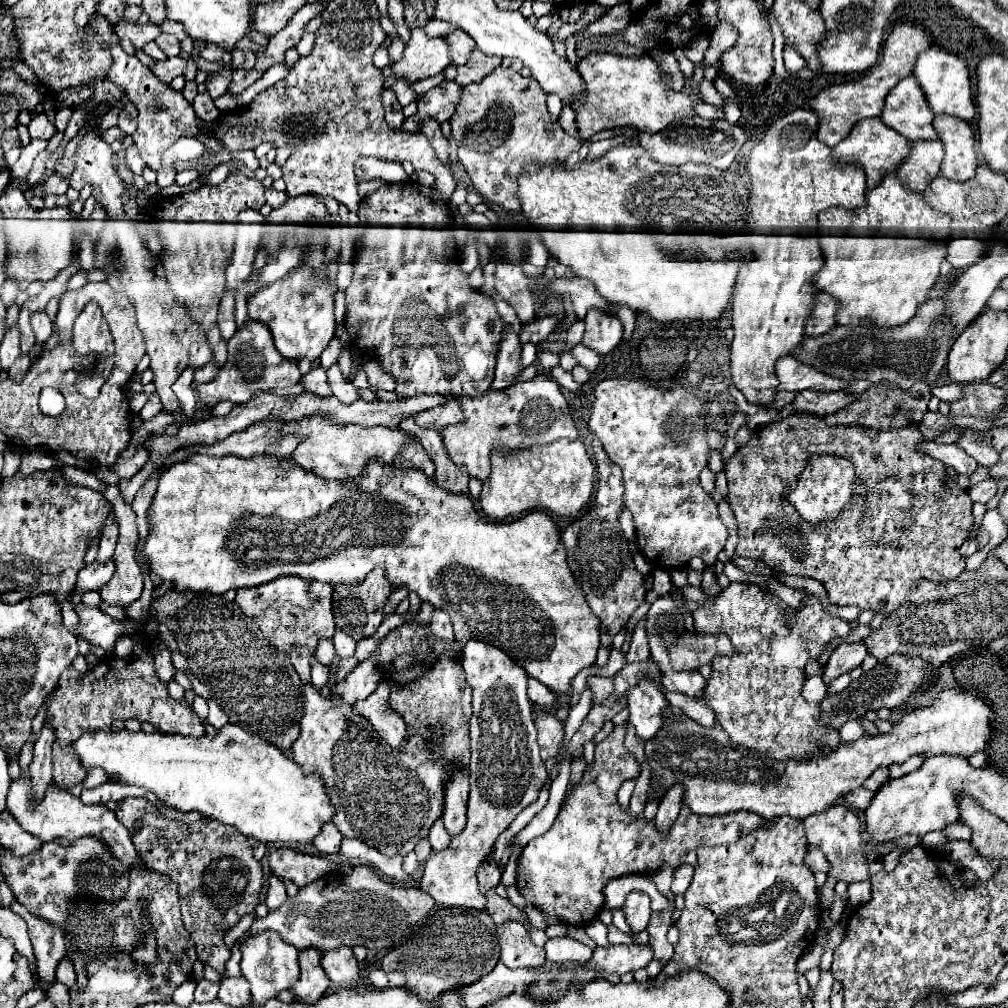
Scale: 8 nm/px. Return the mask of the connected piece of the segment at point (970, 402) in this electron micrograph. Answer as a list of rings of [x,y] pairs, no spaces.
[[[984,382],[966,384],[964,392],[964,400],[950,404],[952,414],[988,418],[988,412],[998,412],[1006,404],[1006,392],[998,386],[990,386]]]

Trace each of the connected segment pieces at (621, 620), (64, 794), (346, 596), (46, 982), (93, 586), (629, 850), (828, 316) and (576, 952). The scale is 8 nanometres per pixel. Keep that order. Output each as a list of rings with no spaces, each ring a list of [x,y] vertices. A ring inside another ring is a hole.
[[[592,440],[592,450],[598,468],[598,490],[594,506],[580,520],[576,520],[564,530],[562,544],[568,552],[568,566],[574,574],[574,580],[582,588],[590,610],[600,620],[600,644],[612,648],[612,638],[624,628],[630,614],[644,602],[646,586],[644,576],[634,568],[632,554],[628,550],[628,540],[618,524],[618,516],[624,510],[622,472],[616,464],[608,460],[598,440]]]
[[[20,772],[20,776],[16,780],[10,782],[10,790],[6,796],[6,810],[18,820],[18,824],[28,830],[32,836],[40,838],[42,842],[48,840],[76,840],[80,836],[88,836],[88,834],[96,834],[100,836],[100,840],[104,840],[110,846],[110,852],[124,862],[124,866],[140,866],[138,854],[132,846],[130,834],[128,830],[122,826],[122,822],[118,822],[116,814],[112,810],[108,810],[104,804],[92,804],[86,806],[80,802],[78,796],[74,796],[70,790],[56,786],[54,782],[46,788],[44,798],[34,800],[32,798],[32,778],[28,778],[24,772]]]
[[[374,568],[364,582],[358,584],[336,584],[332,594],[332,612],[336,618],[336,626],[342,628],[346,634],[350,634],[356,642],[360,638],[372,636],[380,622],[384,620],[384,606],[388,602],[388,596],[392,594],[392,584],[386,578],[382,568]]]
[[[14,902],[10,906],[10,910],[16,912],[18,916],[22,916],[28,922],[30,939],[37,960],[36,968],[38,976],[40,976],[40,986],[46,992],[56,982],[54,972],[56,972],[58,962],[62,958],[68,958],[66,938],[60,932],[60,928],[56,928],[54,924],[28,914],[26,908],[20,902]]]
[[[110,560],[108,564],[100,564],[100,562],[94,562],[86,568],[82,568],[78,572],[78,580],[76,580],[76,588],[74,588],[74,594],[70,598],[72,606],[80,606],[82,604],[82,596],[90,590],[100,590],[110,578],[112,578],[112,572],[114,572],[114,562]]]
[[[620,724],[620,726],[614,726],[614,730],[608,734],[606,740],[596,744],[594,762],[586,766],[582,780],[576,786],[568,788],[552,828],[544,836],[530,840],[518,858],[518,884],[516,886],[520,894],[526,898],[526,902],[540,908],[542,912],[550,912],[552,916],[572,926],[586,926],[588,924],[586,920],[592,920],[600,912],[604,904],[604,886],[608,880],[630,874],[630,872],[652,872],[662,864],[670,864],[672,868],[680,864],[694,866],[696,864],[696,846],[702,844],[704,840],[710,846],[732,844],[740,840],[742,836],[770,824],[770,820],[766,822],[764,818],[752,812],[730,812],[728,816],[700,816],[694,812],[680,812],[670,832],[660,834],[654,822],[646,822],[644,816],[632,818],[616,802],[616,792],[620,784],[640,774],[638,762],[624,746],[624,736],[626,736],[626,724]]]
[[[818,292],[814,312],[806,324],[806,336],[820,336],[836,328],[836,312],[838,312],[838,302],[834,296],[828,296],[826,292]]]
[[[568,936],[564,938],[550,938],[546,942],[546,958],[554,960],[558,964],[568,962],[568,960],[590,960],[592,958],[592,950]]]

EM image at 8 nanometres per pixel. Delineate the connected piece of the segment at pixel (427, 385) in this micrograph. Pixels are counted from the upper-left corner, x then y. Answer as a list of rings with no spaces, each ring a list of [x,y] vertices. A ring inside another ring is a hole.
[[[362,226],[358,244],[354,250],[354,278],[352,284],[346,290],[346,328],[352,338],[352,346],[362,352],[362,356],[374,356],[382,360],[382,368],[394,376],[396,380],[396,392],[400,398],[410,398],[418,394],[440,394],[440,396],[454,396],[454,398],[476,398],[482,396],[492,380],[494,380],[494,362],[496,362],[496,340],[500,340],[500,328],[502,318],[496,312],[496,304],[490,296],[482,292],[474,292],[468,286],[468,274],[460,268],[460,252],[454,240],[454,232],[448,236],[446,232],[452,232],[450,228],[372,228]]]

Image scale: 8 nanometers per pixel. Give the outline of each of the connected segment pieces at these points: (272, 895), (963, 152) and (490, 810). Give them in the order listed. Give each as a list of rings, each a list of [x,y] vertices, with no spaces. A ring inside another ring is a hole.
[[[272,876],[272,878],[270,878],[270,890],[268,890],[268,896],[266,896],[266,906],[268,906],[270,910],[274,910],[274,908],[278,908],[280,904],[284,904],[284,900],[286,900],[284,884],[282,884],[280,878]]]
[[[938,114],[934,118],[934,130],[938,132],[946,152],[940,174],[956,182],[964,182],[972,178],[978,166],[972,126],[966,120],[960,120],[956,116]]]
[[[468,640],[462,650],[462,668],[466,672],[466,680],[472,686],[472,716],[470,716],[470,796],[468,796],[468,812],[466,812],[466,828],[450,840],[450,846],[440,852],[432,852],[428,862],[424,864],[424,876],[420,880],[420,888],[428,892],[440,906],[466,906],[484,910],[484,896],[478,890],[476,872],[482,860],[492,852],[496,838],[510,826],[510,822],[520,814],[526,806],[536,802],[540,788],[546,784],[546,768],[540,758],[540,746],[536,742],[536,726],[534,726],[534,706],[528,700],[528,674],[522,666],[518,666],[508,654],[486,644],[482,640]]]

